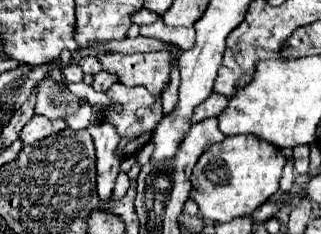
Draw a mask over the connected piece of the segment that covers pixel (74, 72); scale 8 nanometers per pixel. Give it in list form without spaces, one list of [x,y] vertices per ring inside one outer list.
[[[70,64],[68,68],[64,68],[64,70],[62,70],[62,74],[64,74],[66,84],[70,84],[70,82],[80,82],[80,80],[82,80],[82,76],[84,76],[78,64]]]

